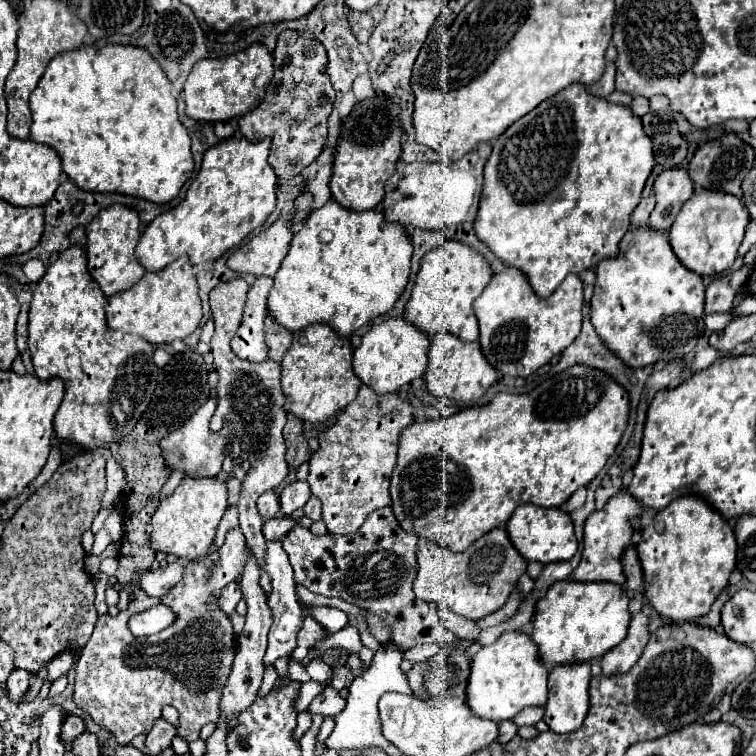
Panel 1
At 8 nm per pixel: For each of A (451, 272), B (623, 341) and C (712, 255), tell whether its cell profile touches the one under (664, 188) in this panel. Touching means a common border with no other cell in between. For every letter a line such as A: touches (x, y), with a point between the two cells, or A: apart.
A: apart
B: touches (656, 229)
C: touches (680, 208)

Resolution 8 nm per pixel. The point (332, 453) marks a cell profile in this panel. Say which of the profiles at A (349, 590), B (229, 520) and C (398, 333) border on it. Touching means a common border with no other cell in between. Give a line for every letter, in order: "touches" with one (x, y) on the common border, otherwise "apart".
A: touches (361, 525)
B: apart
C: touches (378, 392)

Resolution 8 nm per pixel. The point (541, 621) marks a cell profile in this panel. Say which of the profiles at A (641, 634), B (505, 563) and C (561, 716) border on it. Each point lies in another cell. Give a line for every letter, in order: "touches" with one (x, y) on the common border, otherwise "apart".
A: touches (621, 641)
B: apart
C: touches (570, 664)

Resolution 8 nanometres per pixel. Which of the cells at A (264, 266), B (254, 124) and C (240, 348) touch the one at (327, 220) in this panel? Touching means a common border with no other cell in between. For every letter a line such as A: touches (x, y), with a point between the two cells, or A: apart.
A: touches (284, 256)
B: apart
C: touches (268, 294)

